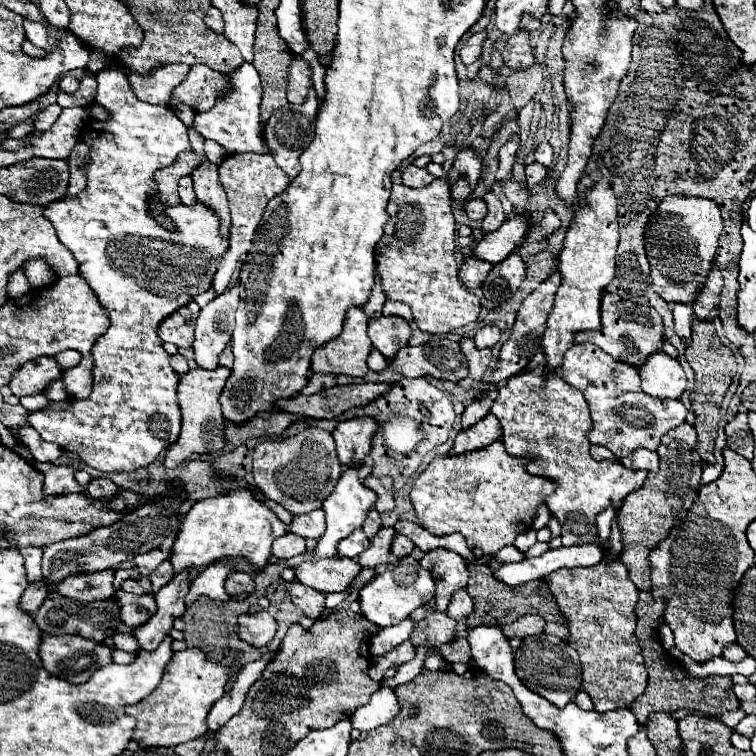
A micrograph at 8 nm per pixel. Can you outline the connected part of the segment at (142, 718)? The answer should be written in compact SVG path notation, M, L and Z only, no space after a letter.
M186 648L182 652L174 652L168 662L162 682L158 688L146 696L142 702L126 706L126 714L136 716L138 724L134 730L134 740L140 746L178 746L182 742L194 740L208 732L206 714L212 704L224 696L226 682L234 670L234 664L240 660L240 650L230 650L222 662L212 662L208 654L200 648Z

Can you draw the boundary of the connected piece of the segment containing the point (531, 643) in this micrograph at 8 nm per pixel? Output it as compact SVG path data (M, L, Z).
M528 636L522 640L520 648L514 652L514 666L516 676L526 684L532 692L544 696L556 706L566 706L582 688L582 668L578 660L578 652L568 646L566 640L556 636Z

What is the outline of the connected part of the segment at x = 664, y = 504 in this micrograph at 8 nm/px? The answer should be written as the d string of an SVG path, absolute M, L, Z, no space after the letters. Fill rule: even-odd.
M680 424L670 430L658 450L660 454L660 470L648 472L640 490L626 496L620 508L618 526L622 534L622 562L628 568L630 580L638 590L650 590L650 550L670 532L670 528L684 518L692 502L698 498L700 476L702 476L702 458L696 452L696 430L690 424Z

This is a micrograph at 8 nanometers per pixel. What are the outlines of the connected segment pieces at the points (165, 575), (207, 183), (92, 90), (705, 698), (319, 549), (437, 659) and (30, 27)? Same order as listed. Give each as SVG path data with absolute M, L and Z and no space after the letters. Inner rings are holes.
M164 560L154 572L152 572L152 576L150 576L150 580L152 580L152 594L156 594L172 576L174 576L174 572L172 572L174 568L170 566L170 560Z
M202 162L190 176L194 180L198 202L202 202L206 208L218 214L220 234L224 238L230 238L230 210L228 210L226 192L218 180L218 166L210 162Z
M84 70L86 74L80 80L80 88L76 90L76 94L64 94L58 92L58 104L62 108L68 106L88 106L94 98L96 98L96 74Z
M640 592L640 600L636 604L636 618L638 618L636 638L642 648L644 666L648 670L648 688L630 706L630 710L638 718L638 722L644 724L650 712L672 712L672 710L680 710L680 708L698 710L708 716L722 716L724 712L738 710L740 700L736 698L736 694L732 690L734 682L730 676L708 676L708 678L696 678L696 680L688 678L684 674L682 664L662 648L662 644L658 640L658 630L654 630L656 620L662 616L662 610L664 610L664 600L654 600L650 592Z
M344 466L332 494L324 500L322 504L322 510L326 512L326 532L322 534L322 538L318 540L318 546L312 550L312 552L302 552L294 558L286 558L286 560L276 560L276 564L286 564L286 566L292 566L296 568L298 564L302 562L310 562L310 560L322 560L322 558L332 558L336 554L336 546L342 538L346 538L348 534L352 534L356 528L362 528L364 524L364 518L368 516L368 512L374 508L378 496L364 488L364 484L360 482L358 478L358 466Z
M433 653L426 659L424 668L431 671L436 671L447 669L448 666L449 664L443 660L439 654Z
M26 20L26 38L28 38L34 46L42 48L44 52L50 52L50 50L48 50L48 48L50 48L48 32L46 32L46 28L44 28L42 24L32 22L32 20Z

